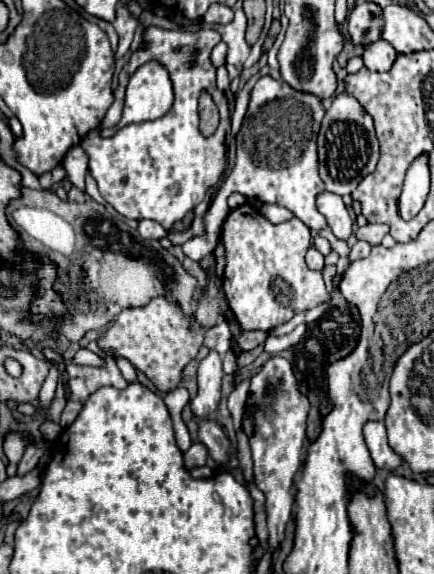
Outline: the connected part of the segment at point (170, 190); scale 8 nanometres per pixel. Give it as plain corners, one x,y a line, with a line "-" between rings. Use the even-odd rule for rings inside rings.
149,26
143,32
145,48
135,50
119,74
119,86
113,92
115,100
111,106
124,103
125,91
131,74
145,62
161,62
169,74
175,88
175,102
171,110
161,116
161,120
129,124
121,128
113,138
101,138
100,128
90,131
81,148
89,156
89,172
95,178
101,196
125,218
131,220
155,220
165,230
171,230
175,222
183,220
189,210
193,210
205,196
211,186
216,186
225,170
225,132
229,128
229,108
225,94
215,86
215,66
209,60
209,54
215,44
221,42
219,32
215,30
167,30
159,26
-
195,60
195,66
189,62
-
201,90
207,90
219,112
221,122
215,134
203,136
199,132
199,114
197,100

